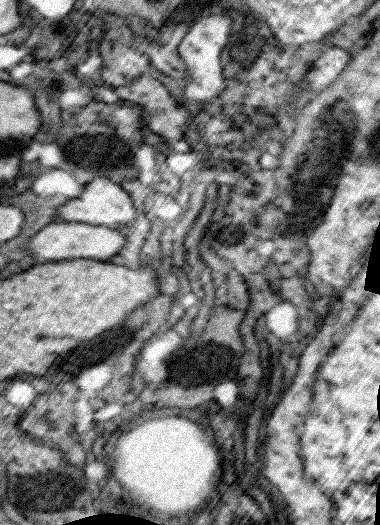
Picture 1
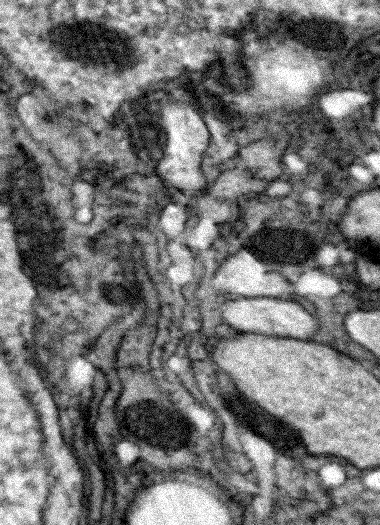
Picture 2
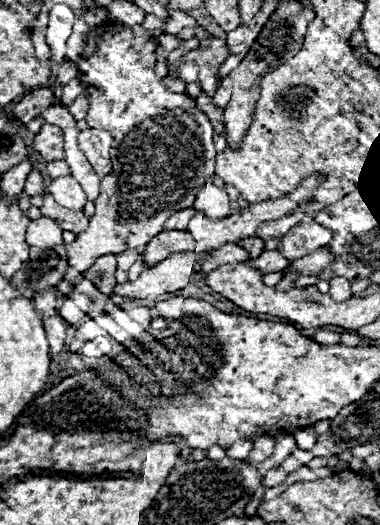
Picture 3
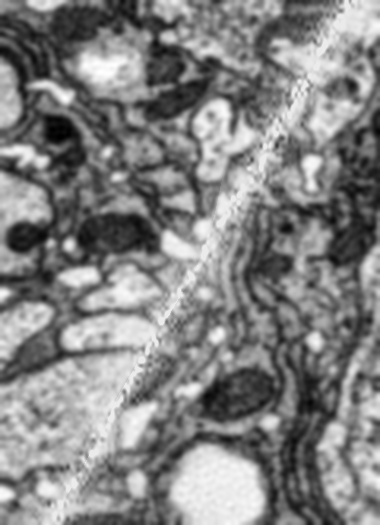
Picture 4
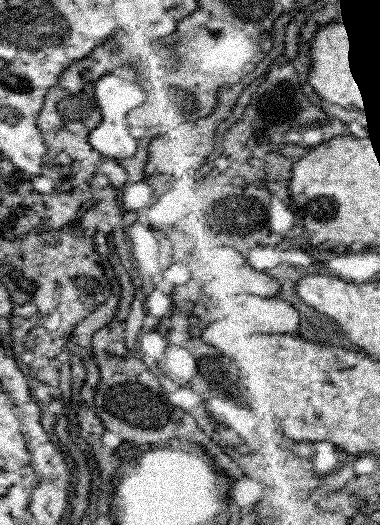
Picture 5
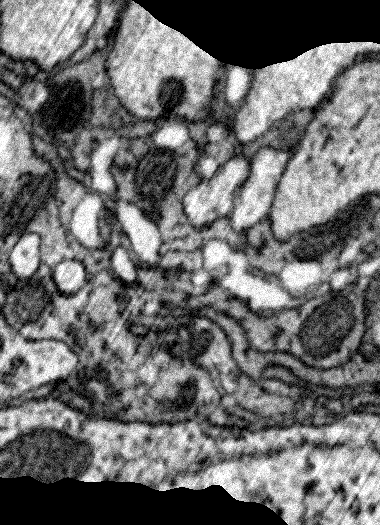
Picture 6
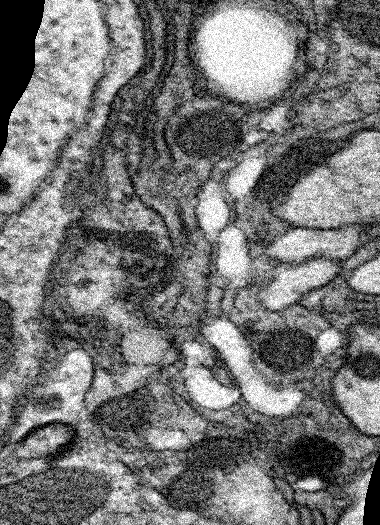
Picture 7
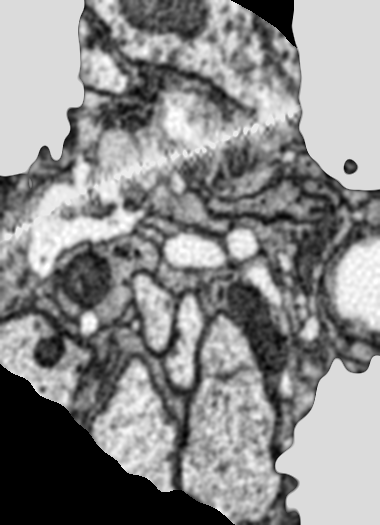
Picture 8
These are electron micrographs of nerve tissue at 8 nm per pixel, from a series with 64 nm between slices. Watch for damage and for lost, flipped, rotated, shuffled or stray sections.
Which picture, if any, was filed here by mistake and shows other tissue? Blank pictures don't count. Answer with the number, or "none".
3

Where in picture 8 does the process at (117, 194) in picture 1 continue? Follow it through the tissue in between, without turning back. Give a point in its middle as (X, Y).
(156, 304)

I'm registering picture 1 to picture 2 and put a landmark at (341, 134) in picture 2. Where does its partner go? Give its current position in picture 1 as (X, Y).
(47, 33)

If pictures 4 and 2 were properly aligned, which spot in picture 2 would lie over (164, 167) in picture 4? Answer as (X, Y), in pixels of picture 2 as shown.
(236, 179)

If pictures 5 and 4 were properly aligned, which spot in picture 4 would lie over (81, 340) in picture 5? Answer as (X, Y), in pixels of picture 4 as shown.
(288, 322)

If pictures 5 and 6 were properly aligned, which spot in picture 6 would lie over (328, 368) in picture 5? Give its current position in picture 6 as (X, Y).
(327, 136)

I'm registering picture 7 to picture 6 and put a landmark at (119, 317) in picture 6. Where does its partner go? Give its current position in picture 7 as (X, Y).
(137, 326)

